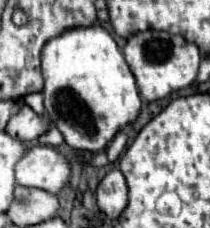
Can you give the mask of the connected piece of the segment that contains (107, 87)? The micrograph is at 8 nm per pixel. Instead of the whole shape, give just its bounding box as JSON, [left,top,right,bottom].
[42,26,142,152]

